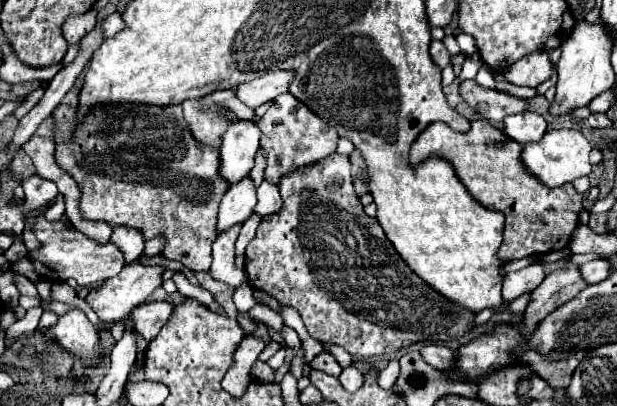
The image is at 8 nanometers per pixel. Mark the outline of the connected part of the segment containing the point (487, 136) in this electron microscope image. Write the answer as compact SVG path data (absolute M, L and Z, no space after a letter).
M474 120L468 132L454 132L444 122L430 124L410 148L410 164L418 166L430 156L440 156L450 162L456 176L476 202L488 210L498 210L506 216L504 244L498 252L502 260L516 260L532 254L546 254L562 250L578 226L578 212L582 208L582 194L568 182L566 186L548 188L520 164L522 144L514 142L500 128L488 120Z

